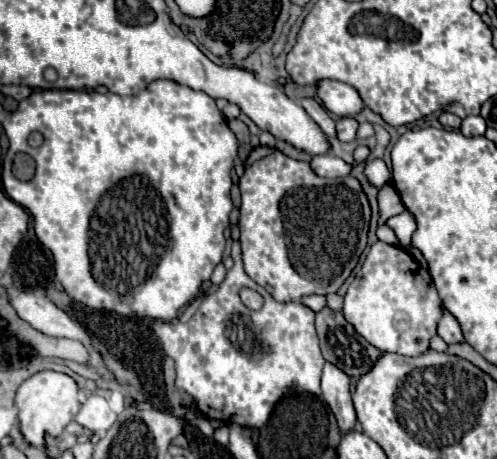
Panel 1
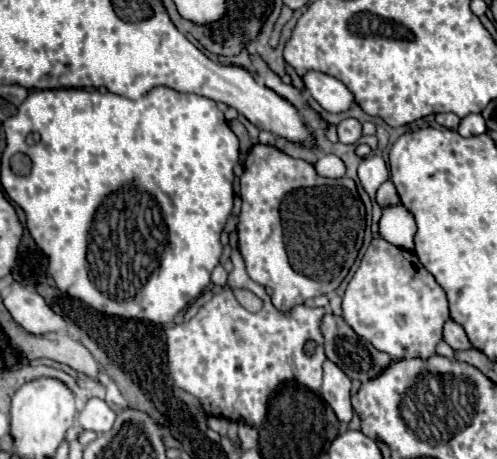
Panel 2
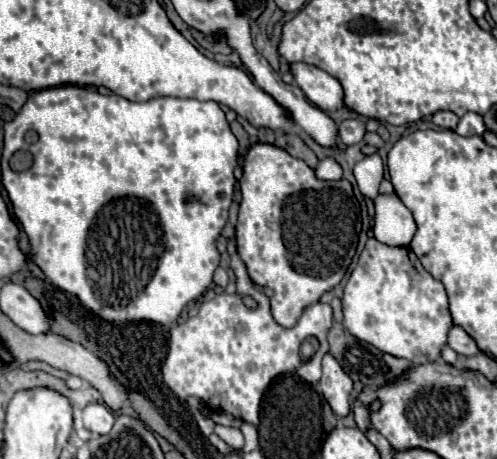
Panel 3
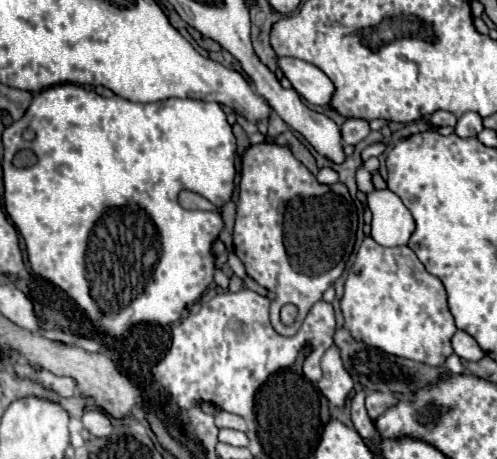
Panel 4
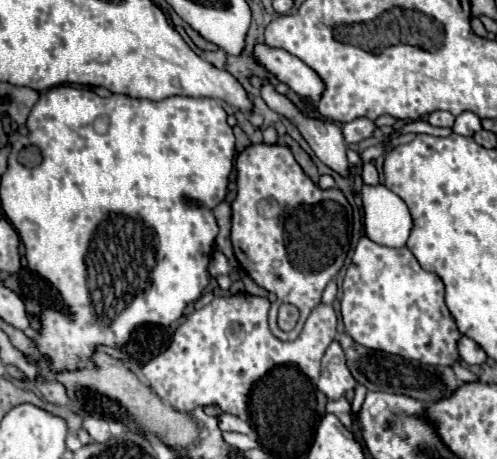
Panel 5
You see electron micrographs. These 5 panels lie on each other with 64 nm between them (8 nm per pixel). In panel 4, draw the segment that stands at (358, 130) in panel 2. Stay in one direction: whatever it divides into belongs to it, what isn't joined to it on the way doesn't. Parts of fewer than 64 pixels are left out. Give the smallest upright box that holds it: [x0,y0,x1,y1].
[342,118,370,146]

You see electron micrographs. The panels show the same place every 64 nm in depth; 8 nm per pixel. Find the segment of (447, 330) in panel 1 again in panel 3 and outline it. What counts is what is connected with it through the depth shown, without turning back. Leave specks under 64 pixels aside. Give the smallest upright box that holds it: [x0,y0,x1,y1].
[448,326,480,356]

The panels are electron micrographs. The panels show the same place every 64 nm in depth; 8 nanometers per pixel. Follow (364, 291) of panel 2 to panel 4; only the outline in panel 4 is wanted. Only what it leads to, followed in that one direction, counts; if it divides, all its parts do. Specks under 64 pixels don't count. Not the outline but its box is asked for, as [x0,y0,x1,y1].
[342,236,458,366]

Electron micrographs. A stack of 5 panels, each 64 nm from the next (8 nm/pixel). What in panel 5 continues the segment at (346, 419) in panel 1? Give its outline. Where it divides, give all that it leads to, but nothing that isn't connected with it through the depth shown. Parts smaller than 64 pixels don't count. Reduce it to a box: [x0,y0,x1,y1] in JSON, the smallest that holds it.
[318,340,356,400]

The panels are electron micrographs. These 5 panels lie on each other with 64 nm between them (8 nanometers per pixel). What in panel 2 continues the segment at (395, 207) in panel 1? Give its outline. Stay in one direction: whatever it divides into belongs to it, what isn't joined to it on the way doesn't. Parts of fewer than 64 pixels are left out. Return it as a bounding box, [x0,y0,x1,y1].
[376,182,400,206]

